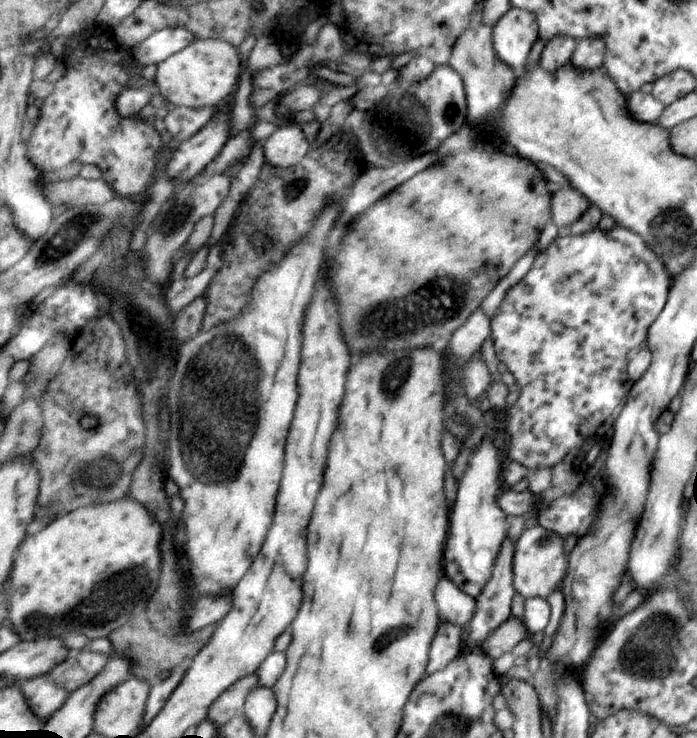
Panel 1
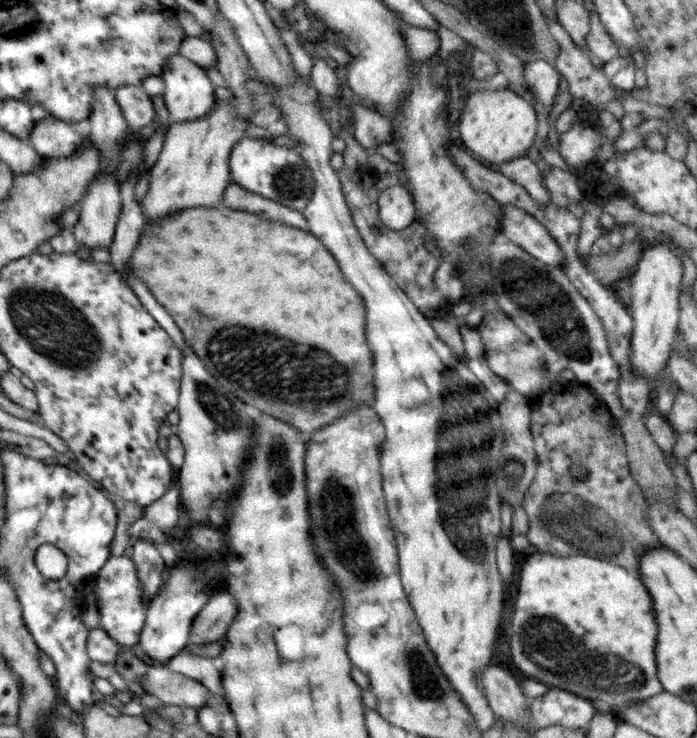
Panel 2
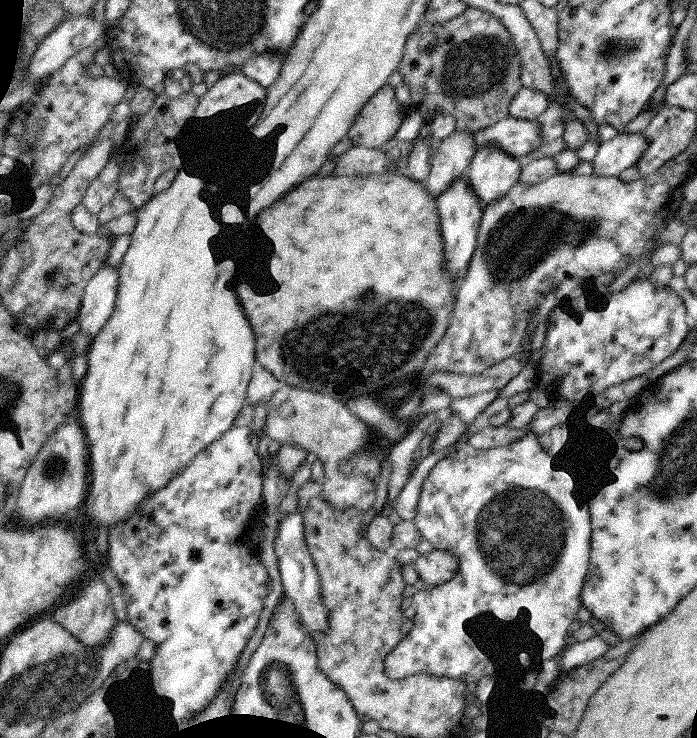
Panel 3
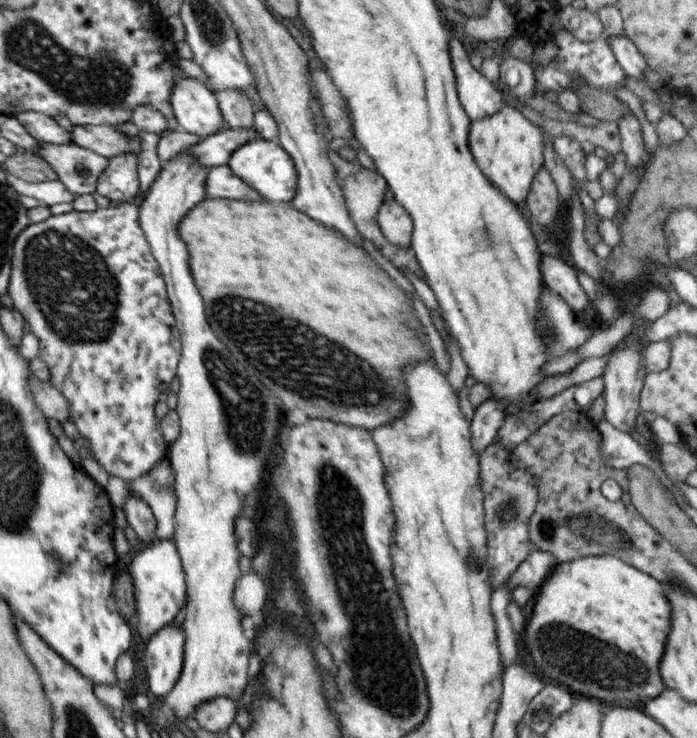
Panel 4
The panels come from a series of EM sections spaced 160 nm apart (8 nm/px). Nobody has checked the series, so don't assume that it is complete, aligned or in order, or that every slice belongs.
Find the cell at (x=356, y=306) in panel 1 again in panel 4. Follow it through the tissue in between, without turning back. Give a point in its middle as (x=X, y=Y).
(x=259, y=269)

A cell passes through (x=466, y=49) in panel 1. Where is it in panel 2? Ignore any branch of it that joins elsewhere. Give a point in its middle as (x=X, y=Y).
(x=192, y=170)

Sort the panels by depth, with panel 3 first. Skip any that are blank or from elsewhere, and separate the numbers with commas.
3, 4, 2, 1

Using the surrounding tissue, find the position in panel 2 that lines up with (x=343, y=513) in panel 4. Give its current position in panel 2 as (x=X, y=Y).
(x=347, y=517)

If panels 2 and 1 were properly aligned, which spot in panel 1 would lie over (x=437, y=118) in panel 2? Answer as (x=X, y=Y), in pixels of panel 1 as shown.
(x=257, y=74)

